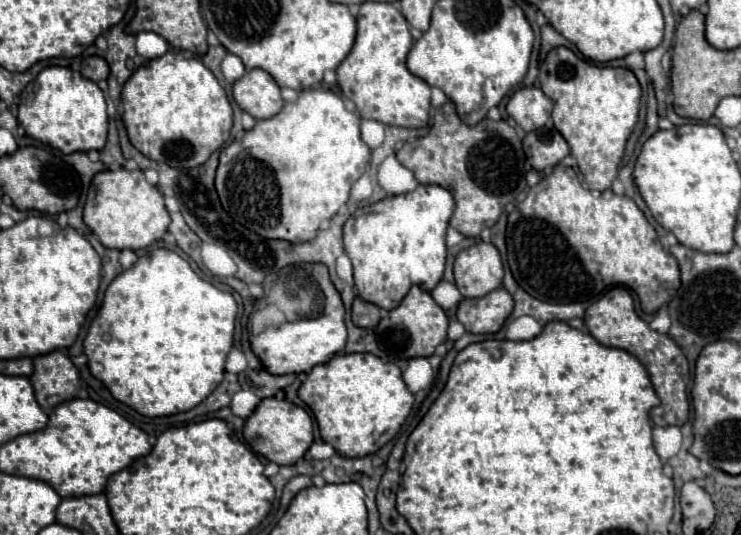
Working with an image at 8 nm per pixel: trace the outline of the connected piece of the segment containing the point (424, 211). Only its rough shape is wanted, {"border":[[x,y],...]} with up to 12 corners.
{"border":[[440,185],[344,225],[358,295],[394,309],[444,275],[454,197]]}

